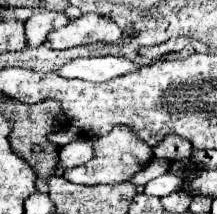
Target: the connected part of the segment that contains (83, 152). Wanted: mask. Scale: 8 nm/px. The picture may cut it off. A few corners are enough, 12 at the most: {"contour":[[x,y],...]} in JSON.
{"contour":[[86,137],[64,145],[58,157],[64,169],[94,157]]}

